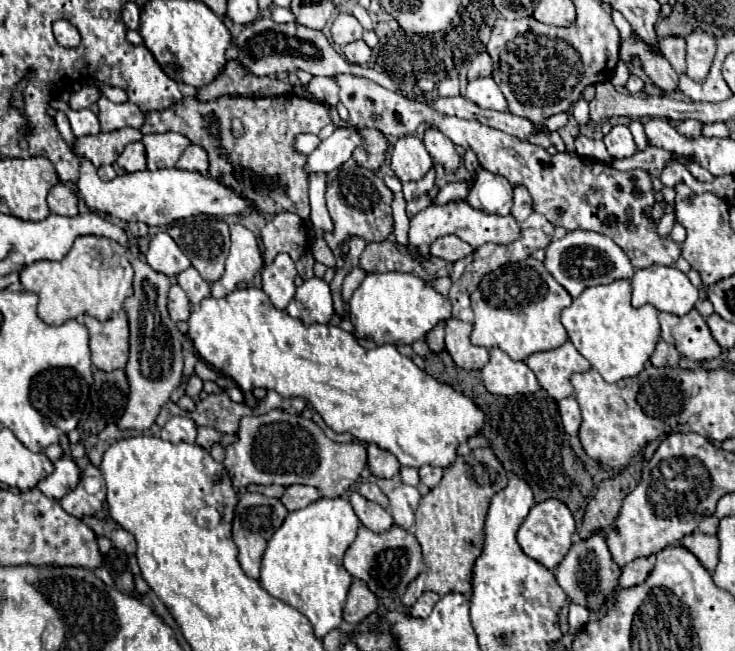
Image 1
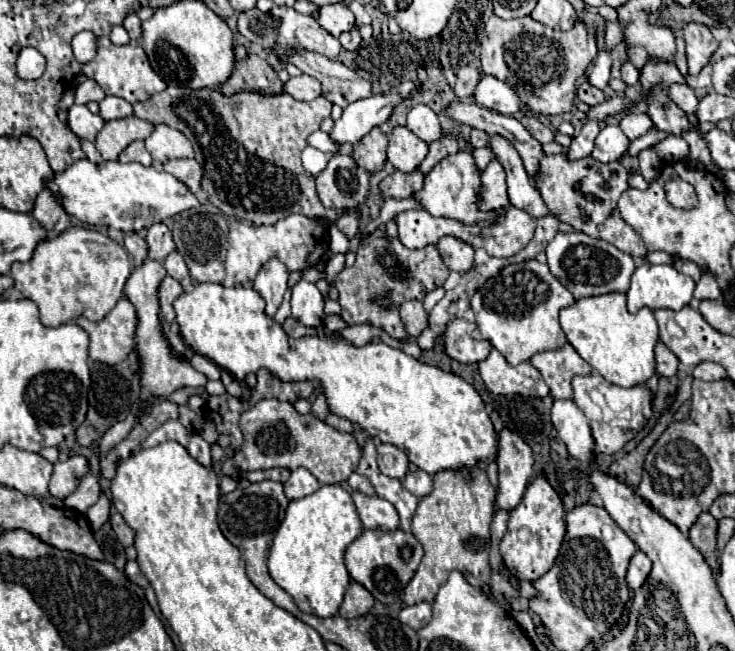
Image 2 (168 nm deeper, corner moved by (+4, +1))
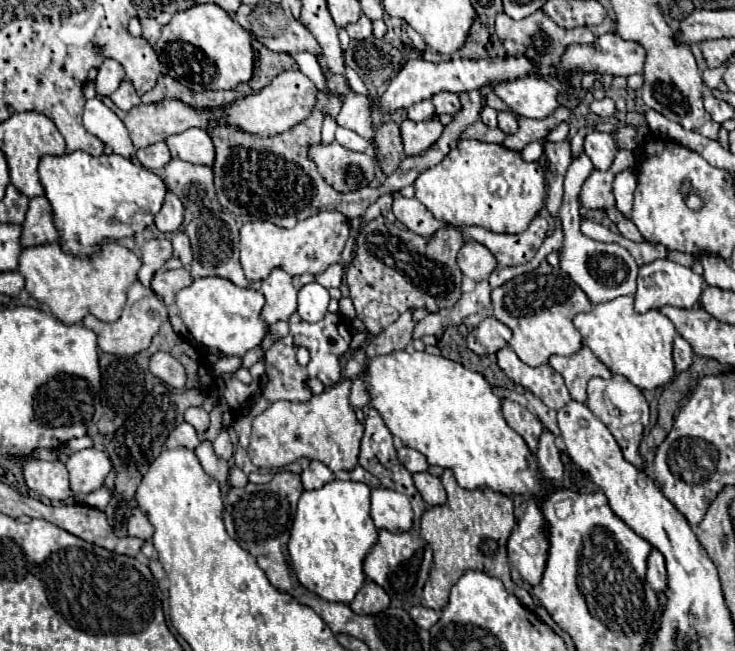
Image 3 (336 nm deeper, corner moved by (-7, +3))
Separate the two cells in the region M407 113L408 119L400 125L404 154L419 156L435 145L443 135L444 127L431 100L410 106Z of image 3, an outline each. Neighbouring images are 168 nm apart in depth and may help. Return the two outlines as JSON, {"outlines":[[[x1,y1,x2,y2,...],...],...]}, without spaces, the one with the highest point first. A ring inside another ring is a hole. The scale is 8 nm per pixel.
{"outlines":[[[422,100,407,109,408,119,418,122,430,122,433,118,438,117,435,106,431,100]],[[438,117,430,122,418,122,405,119,401,122,400,133,406,156,419,156,430,150,431,146,441,138,443,124]]]}

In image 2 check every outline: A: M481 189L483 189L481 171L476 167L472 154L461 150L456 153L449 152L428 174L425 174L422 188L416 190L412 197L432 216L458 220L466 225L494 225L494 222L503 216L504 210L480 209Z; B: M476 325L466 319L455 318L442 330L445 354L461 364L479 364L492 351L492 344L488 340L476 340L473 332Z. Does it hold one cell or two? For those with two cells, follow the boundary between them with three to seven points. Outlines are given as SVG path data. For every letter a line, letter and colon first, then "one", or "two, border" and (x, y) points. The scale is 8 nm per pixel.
A: one
B: one

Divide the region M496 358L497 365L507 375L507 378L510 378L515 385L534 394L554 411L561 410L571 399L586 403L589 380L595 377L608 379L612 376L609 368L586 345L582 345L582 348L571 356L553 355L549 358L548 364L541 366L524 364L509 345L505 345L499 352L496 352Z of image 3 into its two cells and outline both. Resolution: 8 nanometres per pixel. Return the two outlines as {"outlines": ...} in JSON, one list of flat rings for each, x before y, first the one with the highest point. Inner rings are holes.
{"outlines":[[[505,345,496,352,497,365,507,378,542,400,548,408,559,411,571,401,565,381,559,372,548,364,528,366,520,360,511,346]],[[582,345,582,348,571,356,553,355,548,363,561,374,569,395,576,402,586,403,586,391,591,378,608,379,612,376,609,368,586,345]]]}

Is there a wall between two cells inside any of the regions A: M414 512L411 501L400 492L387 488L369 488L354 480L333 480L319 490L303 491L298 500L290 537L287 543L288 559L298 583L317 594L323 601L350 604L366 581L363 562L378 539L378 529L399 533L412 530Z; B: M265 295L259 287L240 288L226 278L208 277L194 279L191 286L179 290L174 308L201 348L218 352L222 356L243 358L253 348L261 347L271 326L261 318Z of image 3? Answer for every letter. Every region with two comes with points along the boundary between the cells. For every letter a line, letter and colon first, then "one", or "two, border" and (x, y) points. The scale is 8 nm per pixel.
A: two, border (372, 489), (369, 492), (369, 514), (373, 525), (377, 529)
B: one

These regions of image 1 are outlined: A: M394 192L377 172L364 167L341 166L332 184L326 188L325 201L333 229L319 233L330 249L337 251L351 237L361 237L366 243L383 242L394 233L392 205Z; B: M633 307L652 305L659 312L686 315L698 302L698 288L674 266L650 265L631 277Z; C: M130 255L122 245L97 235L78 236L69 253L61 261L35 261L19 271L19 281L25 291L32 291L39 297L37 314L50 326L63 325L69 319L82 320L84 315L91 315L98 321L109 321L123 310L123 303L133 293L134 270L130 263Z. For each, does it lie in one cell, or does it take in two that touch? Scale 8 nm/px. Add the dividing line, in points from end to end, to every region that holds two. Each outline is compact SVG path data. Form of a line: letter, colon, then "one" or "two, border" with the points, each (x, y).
A: one
B: one
C: one

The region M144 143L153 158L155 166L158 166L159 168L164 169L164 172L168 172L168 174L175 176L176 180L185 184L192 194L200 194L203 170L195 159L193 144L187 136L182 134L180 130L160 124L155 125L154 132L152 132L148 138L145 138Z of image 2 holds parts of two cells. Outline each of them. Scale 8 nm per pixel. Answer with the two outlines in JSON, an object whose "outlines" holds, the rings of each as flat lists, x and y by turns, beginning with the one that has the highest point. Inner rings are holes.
{"outlines":[[[164,124,155,125,154,132,145,138,145,146,155,166,164,165,167,160,195,159,193,144,180,130]],[[186,158,167,160,167,162,159,168,164,169,164,172,168,172,168,174,172,174,172,176,175,176,176,180,185,184,192,194,200,194,203,170,196,159]]]}

